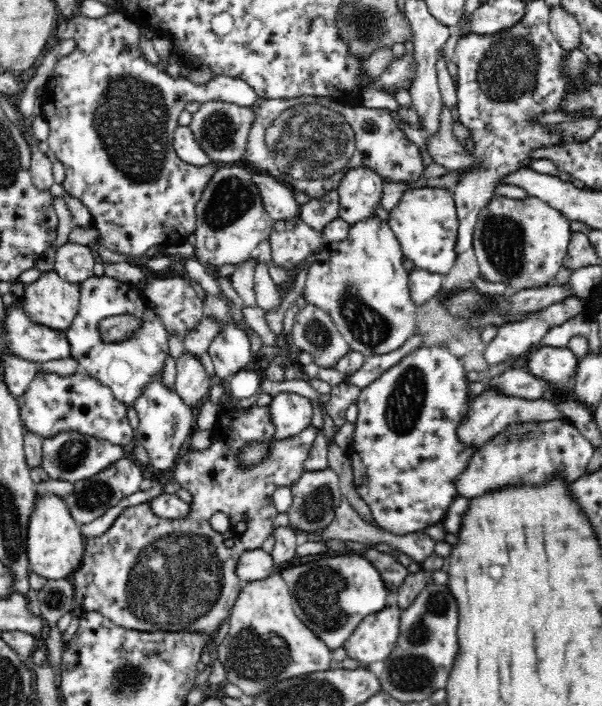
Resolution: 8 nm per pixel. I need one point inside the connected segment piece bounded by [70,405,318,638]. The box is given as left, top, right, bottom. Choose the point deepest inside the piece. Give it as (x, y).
(146, 573)

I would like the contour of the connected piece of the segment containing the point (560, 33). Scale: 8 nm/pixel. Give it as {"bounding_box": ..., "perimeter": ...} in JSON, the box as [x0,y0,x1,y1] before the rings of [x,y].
{"bounding_box":[550,4,581,50],"perimeter":[[[561,4],[551,8],[550,26],[554,39],[566,50],[579,48],[581,26],[574,15],[568,13]]]}

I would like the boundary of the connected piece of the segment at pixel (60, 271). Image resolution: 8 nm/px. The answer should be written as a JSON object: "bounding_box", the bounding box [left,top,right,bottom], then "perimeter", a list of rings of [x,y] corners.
{"bounding_box":[54,241,96,284],"perimeter":[[[68,241],[56,252],[54,272],[66,282],[79,284],[95,276],[95,263],[96,258],[90,247]]]}

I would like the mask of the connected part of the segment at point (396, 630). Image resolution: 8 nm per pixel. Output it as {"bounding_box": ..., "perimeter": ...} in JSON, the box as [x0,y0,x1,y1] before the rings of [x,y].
{"bounding_box":[343,604,401,665],"perimeter":[[[394,604],[365,616],[343,646],[347,656],[363,665],[386,660],[401,632],[401,611]]]}

